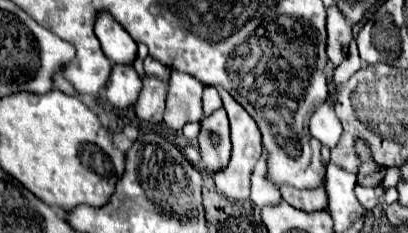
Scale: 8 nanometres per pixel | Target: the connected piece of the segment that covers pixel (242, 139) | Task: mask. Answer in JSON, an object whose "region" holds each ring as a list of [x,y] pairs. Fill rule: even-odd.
{"region":[[[217,90],[217,92],[221,96],[221,100],[225,102],[225,110],[231,120],[231,146],[233,148],[231,148],[231,160],[229,160],[227,168],[217,170],[213,174],[213,180],[217,184],[217,190],[223,192],[229,200],[241,202],[243,198],[249,198],[249,184],[251,184],[249,176],[251,176],[251,170],[257,164],[257,160],[261,156],[261,148],[263,148],[261,146],[261,132],[259,132],[255,120],[247,114],[247,110],[243,110],[243,106],[235,98],[231,98],[227,90]]]}

